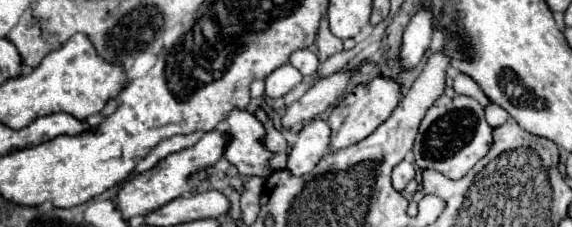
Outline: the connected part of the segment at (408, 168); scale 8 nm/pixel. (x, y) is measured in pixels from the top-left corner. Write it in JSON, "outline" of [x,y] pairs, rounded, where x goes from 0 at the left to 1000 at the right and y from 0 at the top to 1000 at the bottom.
{"outline":[[[703,709],[703,718],[696,718],[689,736],[689,753],[685,753],[685,815],[689,815],[692,841],[703,841],[713,815],[713,797],[720,797],[720,789],[724,789],[724,727],[720,718]]]}

